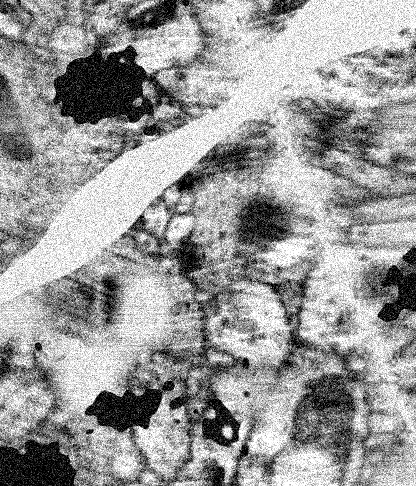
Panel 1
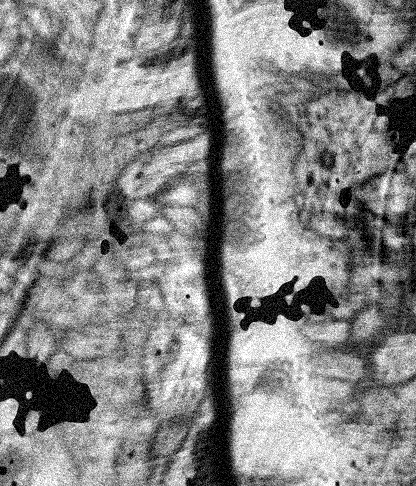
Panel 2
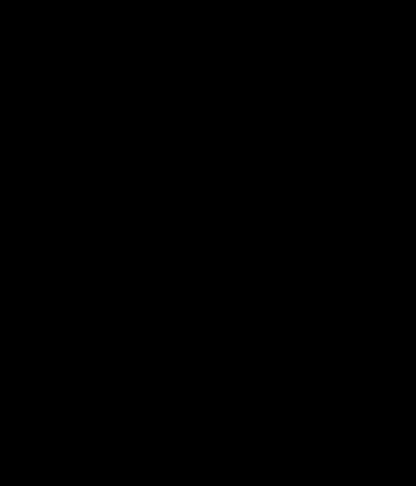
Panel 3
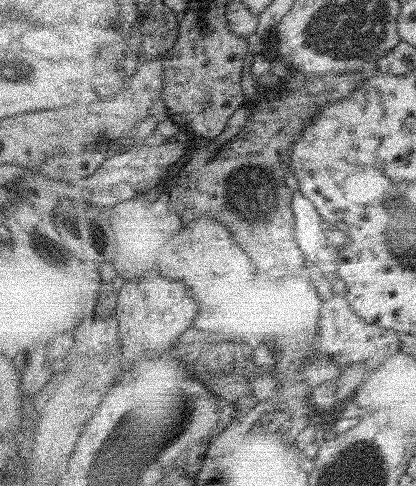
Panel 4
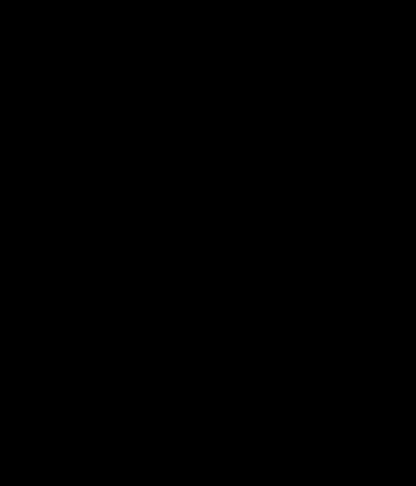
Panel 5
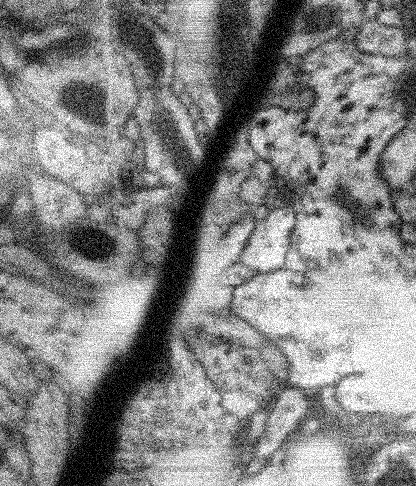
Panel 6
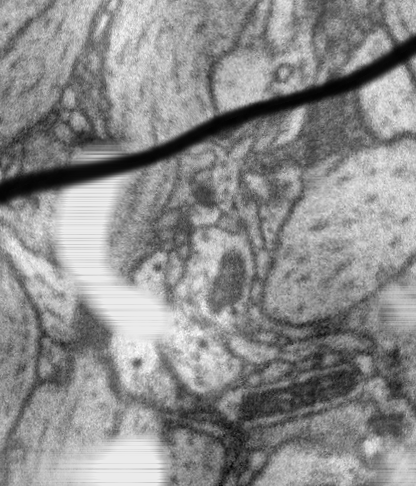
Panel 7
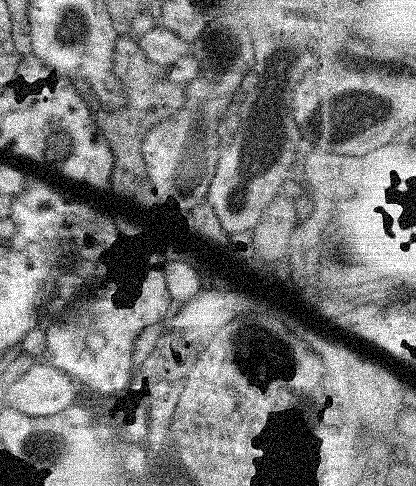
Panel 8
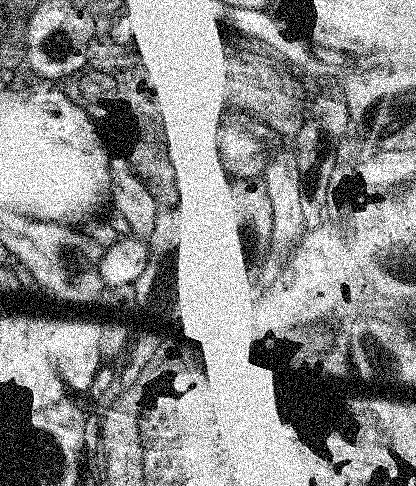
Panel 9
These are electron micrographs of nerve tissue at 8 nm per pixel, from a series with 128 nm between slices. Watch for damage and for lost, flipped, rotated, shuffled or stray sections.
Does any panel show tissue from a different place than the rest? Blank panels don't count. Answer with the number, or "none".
7

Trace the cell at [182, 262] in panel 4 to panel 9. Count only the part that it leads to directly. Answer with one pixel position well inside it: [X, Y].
[282, 182]

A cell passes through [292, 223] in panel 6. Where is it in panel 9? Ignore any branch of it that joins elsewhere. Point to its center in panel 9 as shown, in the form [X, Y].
[122, 263]

